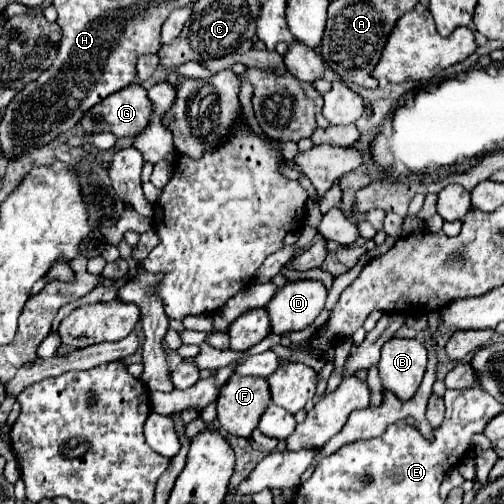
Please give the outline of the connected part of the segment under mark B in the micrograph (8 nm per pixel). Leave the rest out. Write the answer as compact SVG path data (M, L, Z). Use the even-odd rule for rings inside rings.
M392 338L384 344L382 358L378 362L382 386L398 400L410 400L422 382L426 364L428 352L420 340Z

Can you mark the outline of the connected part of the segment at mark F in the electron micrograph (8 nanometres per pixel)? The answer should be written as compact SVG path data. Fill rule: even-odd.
M230 376L218 396L218 422L234 436L248 438L270 404L270 388L258 376Z

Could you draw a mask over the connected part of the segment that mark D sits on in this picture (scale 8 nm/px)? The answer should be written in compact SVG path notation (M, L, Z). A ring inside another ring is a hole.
M320 280L288 282L268 302L270 328L274 334L290 334L310 326L324 310L326 286Z

